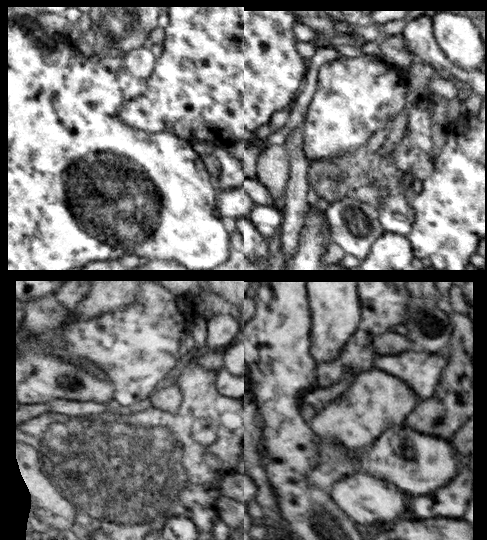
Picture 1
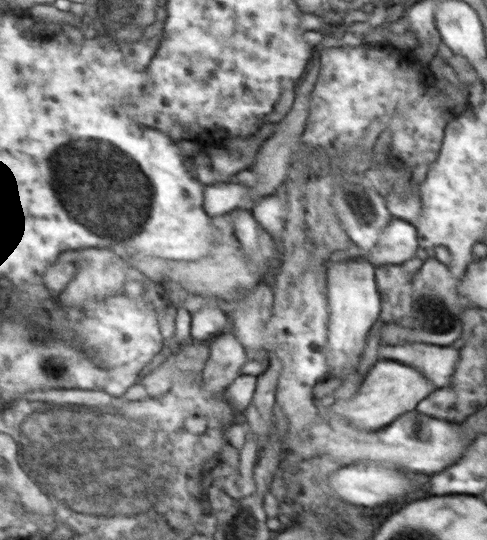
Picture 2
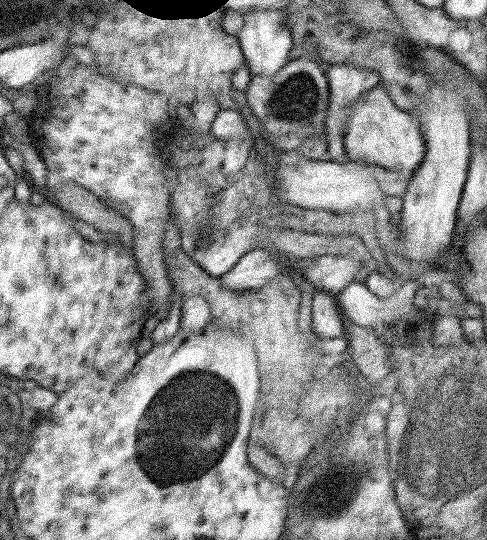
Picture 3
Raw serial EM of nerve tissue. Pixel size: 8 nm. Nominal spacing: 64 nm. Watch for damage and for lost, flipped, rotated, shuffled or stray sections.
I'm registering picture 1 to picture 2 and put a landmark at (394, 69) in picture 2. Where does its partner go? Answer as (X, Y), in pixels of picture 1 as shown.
(393, 84)

